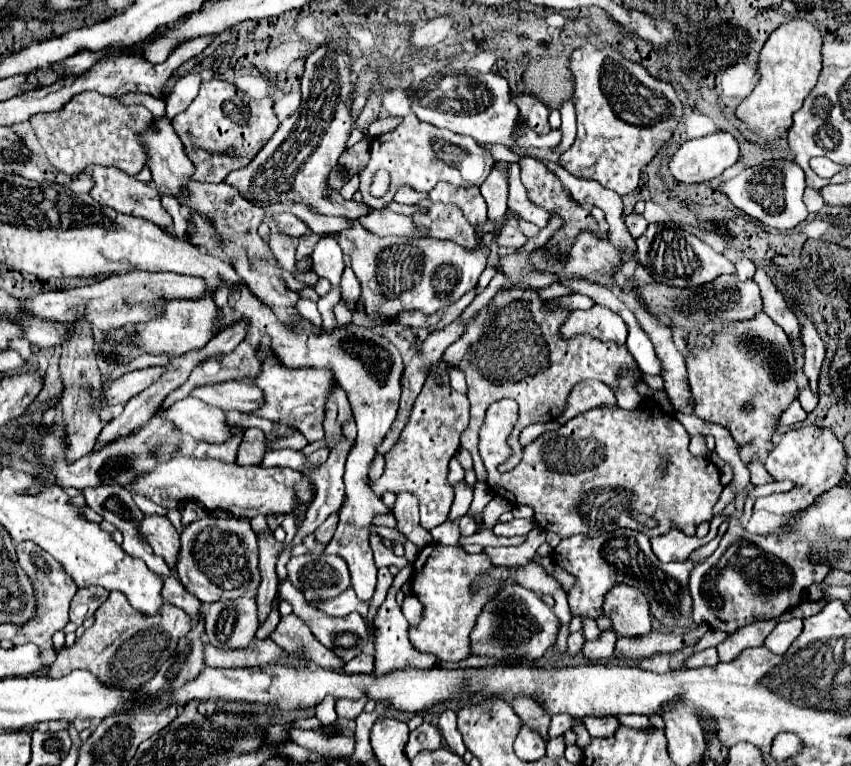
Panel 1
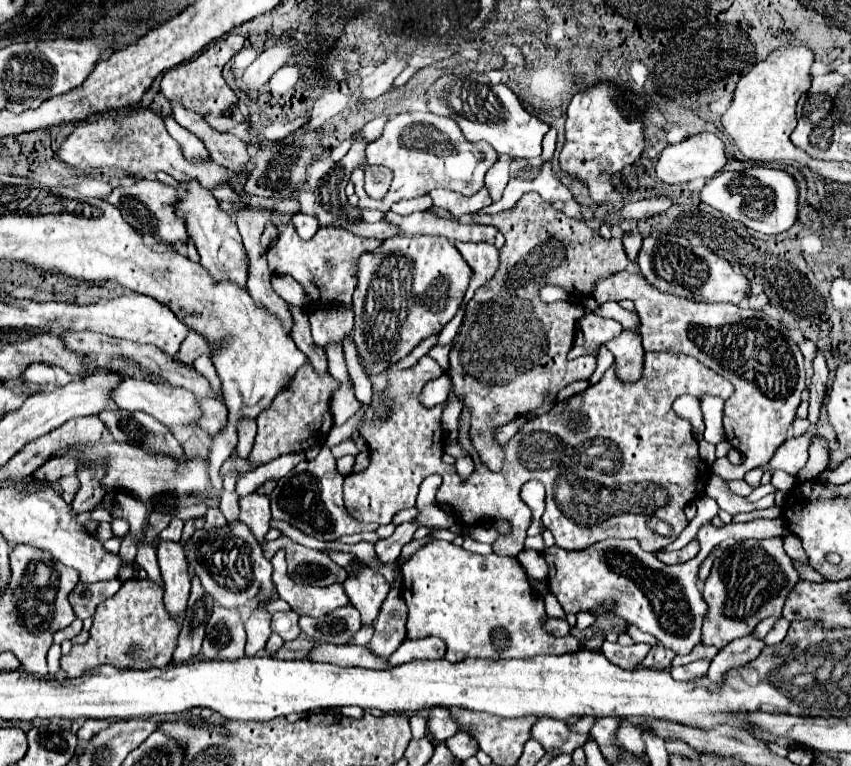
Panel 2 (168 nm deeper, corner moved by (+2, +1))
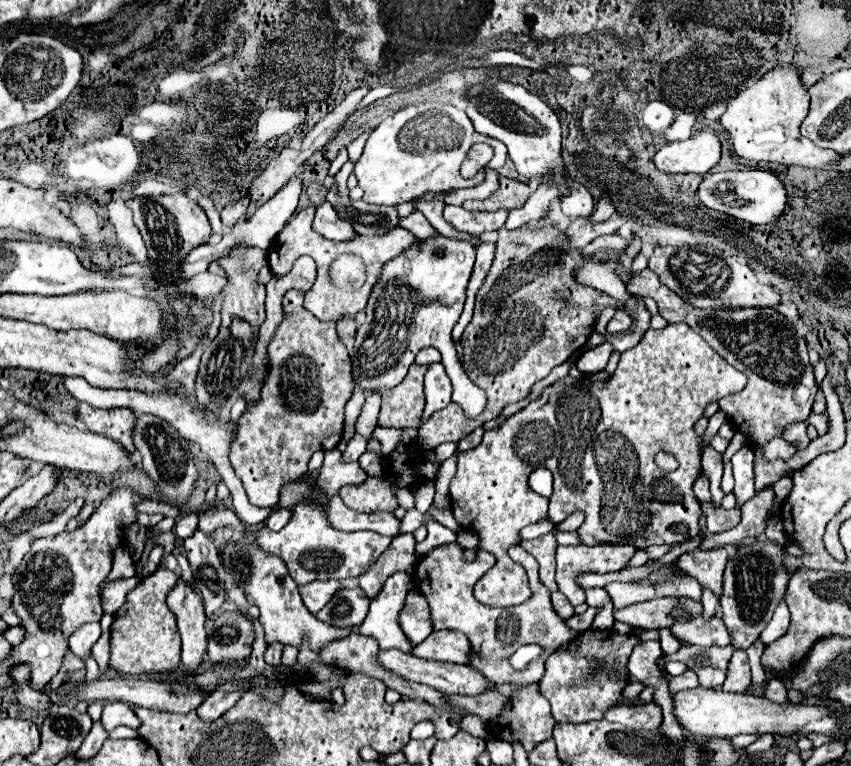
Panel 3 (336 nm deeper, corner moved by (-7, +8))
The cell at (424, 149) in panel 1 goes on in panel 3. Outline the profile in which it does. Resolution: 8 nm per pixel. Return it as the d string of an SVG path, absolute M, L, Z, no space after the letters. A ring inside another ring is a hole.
M418 104L398 110L394 116L382 120L370 134L366 148L356 162L354 174L358 186L364 188L362 200L370 204L394 206L400 202L412 202L424 192L446 192L450 188L472 188L482 184L484 172L464 180L460 166L468 156L468 150L476 142L486 142L494 148L494 158L488 168L502 168L506 162L506 146L496 138L478 134L466 116L466 112L450 104ZM440 114L448 114L446 126L440 126Z

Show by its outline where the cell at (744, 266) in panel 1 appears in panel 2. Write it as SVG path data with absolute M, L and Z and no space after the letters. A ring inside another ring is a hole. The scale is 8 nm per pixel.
M763 293L759 295L749 294L739 303L739 307L761 310L768 302L768 297Z

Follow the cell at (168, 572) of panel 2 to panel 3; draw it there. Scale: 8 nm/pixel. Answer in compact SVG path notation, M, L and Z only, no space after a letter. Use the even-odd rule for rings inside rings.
M182 578L168 594L168 608L174 612L178 630L182 634L182 666L194 672L206 650L206 614L198 592Z

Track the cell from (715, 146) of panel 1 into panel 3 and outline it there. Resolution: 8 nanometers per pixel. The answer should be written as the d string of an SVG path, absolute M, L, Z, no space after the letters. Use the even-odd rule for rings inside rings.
M700 130L688 140L662 146L654 156L654 164L660 172L666 174L706 174L712 166L718 164L720 156L722 144L718 134L714 130Z

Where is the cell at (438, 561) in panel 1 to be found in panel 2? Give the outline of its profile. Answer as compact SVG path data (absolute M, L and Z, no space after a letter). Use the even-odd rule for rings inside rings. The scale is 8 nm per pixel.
M431 539L427 541L403 567L403 585L401 593L409 607L407 619L407 639L423 639L429 635L441 637L447 643L445 659L451 663L465 659L513 659L513 657L533 657L533 655L563 655L583 649L583 643L573 637L555 637L545 631L545 607L543 597L531 589L527 575L515 557L475 555L447 541Z

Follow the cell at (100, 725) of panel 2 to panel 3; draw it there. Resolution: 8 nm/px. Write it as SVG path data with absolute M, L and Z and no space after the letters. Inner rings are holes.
M110 702L110 704L106 704L100 722L102 722L102 726L104 726L106 732L114 730L116 726L128 726L128 728L134 728L134 730L140 726L138 716L124 702Z

